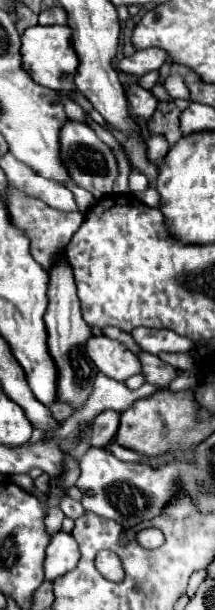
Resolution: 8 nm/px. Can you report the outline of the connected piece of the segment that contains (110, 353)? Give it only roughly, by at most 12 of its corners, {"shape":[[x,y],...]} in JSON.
{"shape":[[93,335],[85,347],[97,369],[125,381],[141,373],[137,355]]}

